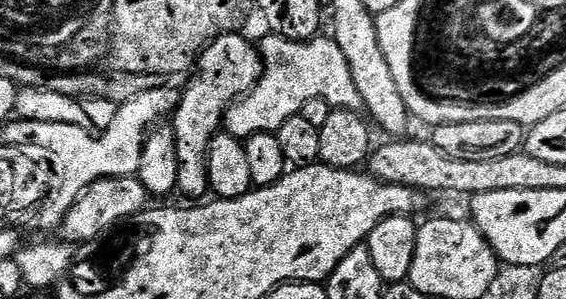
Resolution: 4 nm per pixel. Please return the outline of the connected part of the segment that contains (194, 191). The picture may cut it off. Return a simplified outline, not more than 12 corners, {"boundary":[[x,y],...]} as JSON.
{"boundary":[[240,33],[201,50],[170,119],[176,191],[209,194],[208,142],[262,64]]}

